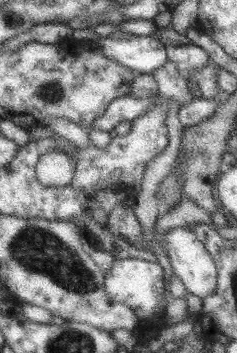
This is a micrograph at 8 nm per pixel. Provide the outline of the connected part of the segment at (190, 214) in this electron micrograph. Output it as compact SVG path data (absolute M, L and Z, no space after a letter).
M182 198L177 207L170 209L156 221L158 232L168 232L171 228L189 228L197 224L212 224L211 214L203 207L198 206L191 199Z

